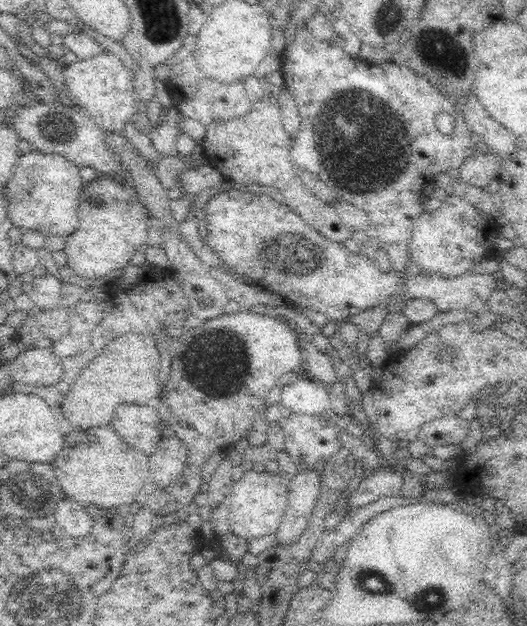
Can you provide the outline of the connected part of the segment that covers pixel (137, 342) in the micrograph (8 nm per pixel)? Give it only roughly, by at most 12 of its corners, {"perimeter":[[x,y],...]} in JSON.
{"perimeter":[[115,337],[75,378],[61,415],[109,425],[121,404],[154,404],[159,351]]}

